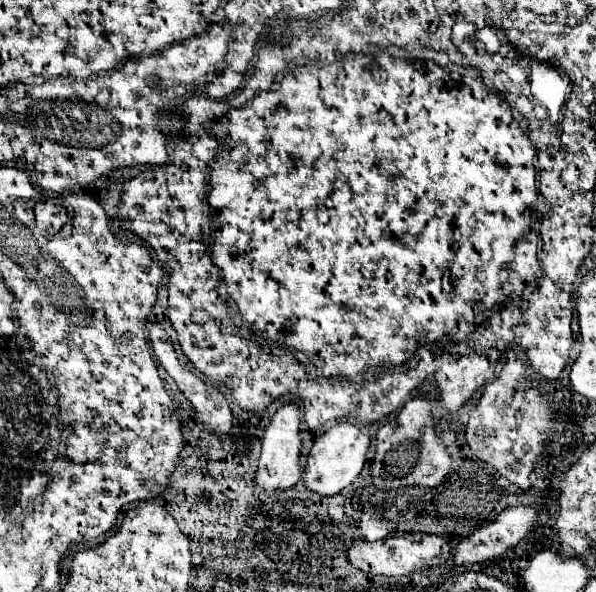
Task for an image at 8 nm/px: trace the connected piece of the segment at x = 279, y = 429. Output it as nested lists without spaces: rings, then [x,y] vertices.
[[[285,404],[277,410],[271,424],[263,434],[263,448],[259,456],[259,466],[253,476],[253,486],[265,494],[273,494],[275,490],[289,490],[301,480],[301,438],[299,438],[299,406]]]

